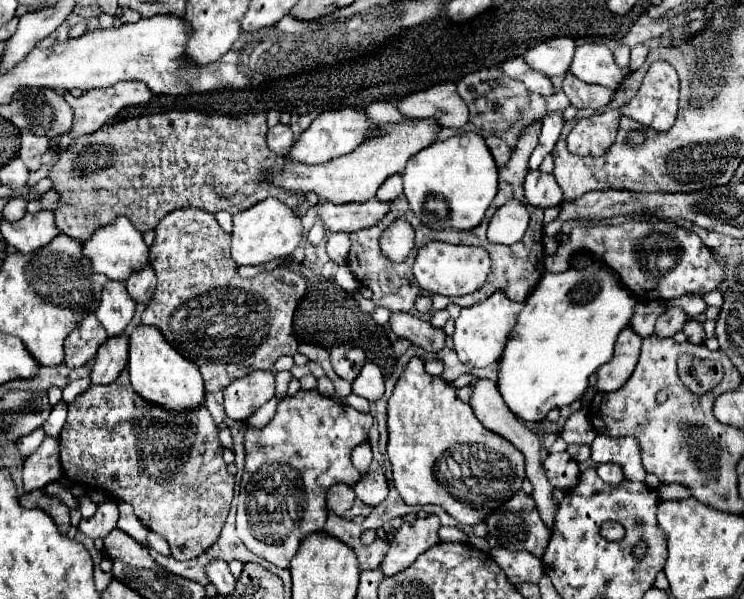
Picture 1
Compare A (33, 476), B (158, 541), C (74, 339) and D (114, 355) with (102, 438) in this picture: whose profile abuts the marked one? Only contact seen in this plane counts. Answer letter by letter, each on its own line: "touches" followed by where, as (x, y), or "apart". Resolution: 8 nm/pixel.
A: touches (60, 457)
B: touches (164, 537)
C: apart
D: touches (118, 376)

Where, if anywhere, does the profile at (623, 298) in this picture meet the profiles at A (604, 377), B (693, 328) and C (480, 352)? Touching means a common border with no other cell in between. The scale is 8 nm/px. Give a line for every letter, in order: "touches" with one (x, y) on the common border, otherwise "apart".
A: touches (613, 348)
B: apart
C: touches (509, 332)

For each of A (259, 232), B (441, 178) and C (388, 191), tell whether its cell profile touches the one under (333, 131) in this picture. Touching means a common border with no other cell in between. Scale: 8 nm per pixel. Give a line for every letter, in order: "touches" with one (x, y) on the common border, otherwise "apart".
A: apart
B: apart
C: apart

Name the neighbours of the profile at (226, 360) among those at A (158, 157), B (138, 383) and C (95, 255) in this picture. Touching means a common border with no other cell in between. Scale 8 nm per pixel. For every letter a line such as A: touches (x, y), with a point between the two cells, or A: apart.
A: touches (184, 207)
B: touches (179, 352)
C: touches (149, 255)

